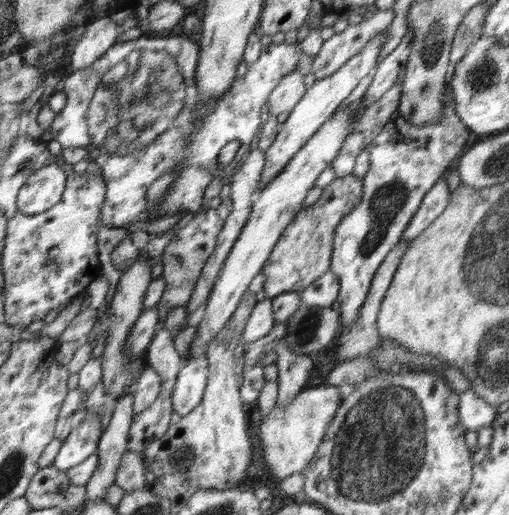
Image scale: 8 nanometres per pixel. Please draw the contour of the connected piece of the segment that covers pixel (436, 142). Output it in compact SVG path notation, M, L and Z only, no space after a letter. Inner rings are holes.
M446 87L446 98L442 106L441 119L431 125L411 125L400 116L400 109L396 110L385 128L369 143L366 150L370 152L370 166L367 174L362 177L362 200L356 204L345 219L335 229L331 269L338 276L339 294L336 307L341 315L341 327L351 327L359 316L362 304L366 299L369 287L380 267L382 260L392 251L392 248L402 239L406 227L417 212L424 195L433 185L449 172L452 161L458 159L458 153L464 149L468 141L469 129L460 121L456 114L456 104L452 90Z

